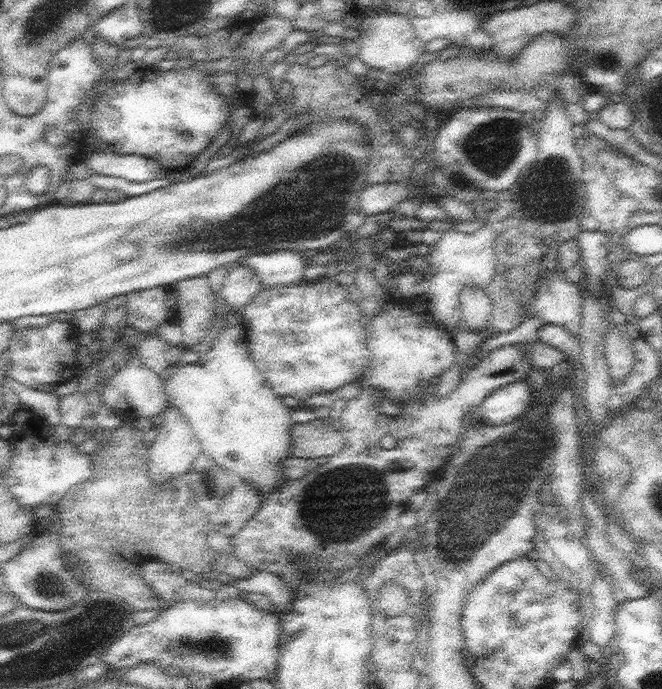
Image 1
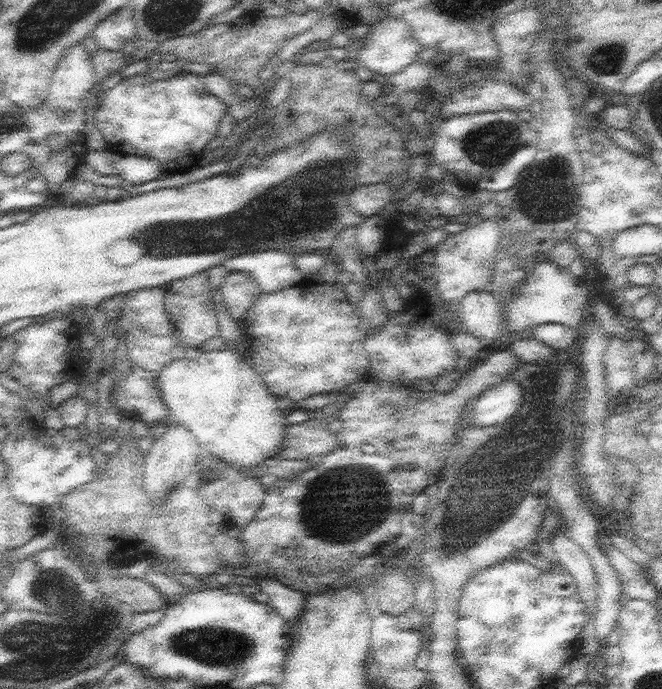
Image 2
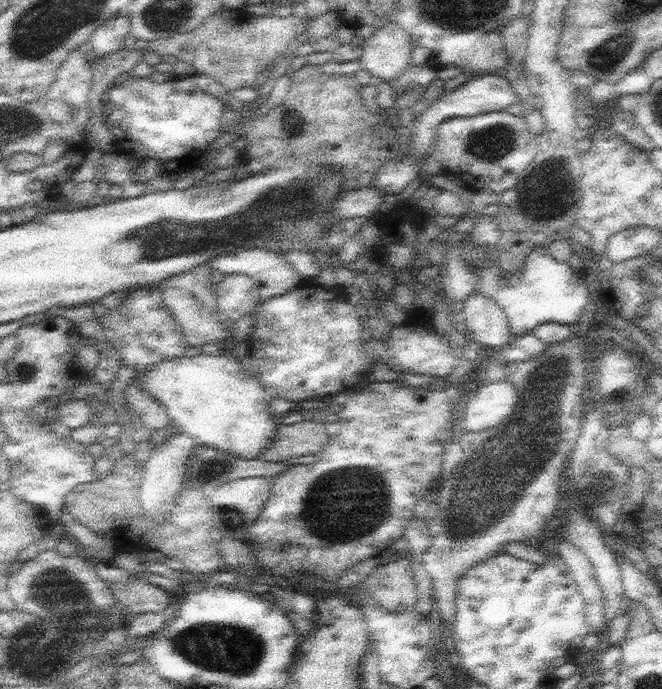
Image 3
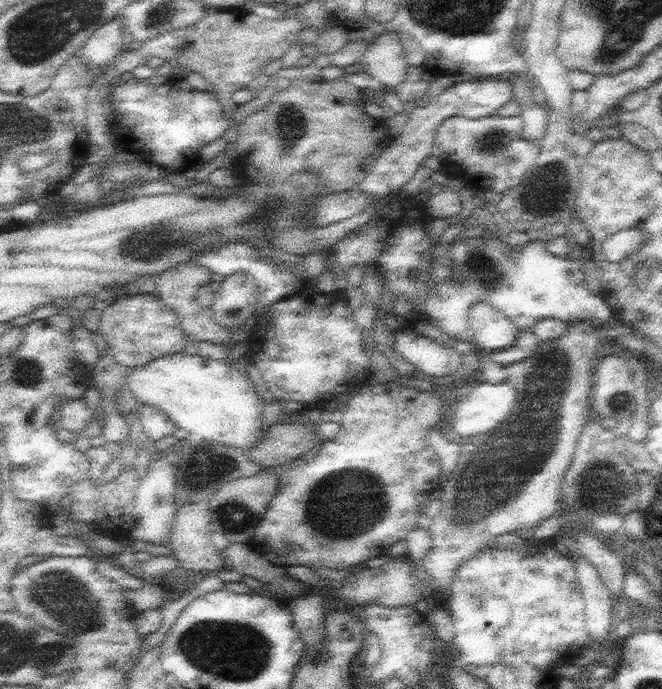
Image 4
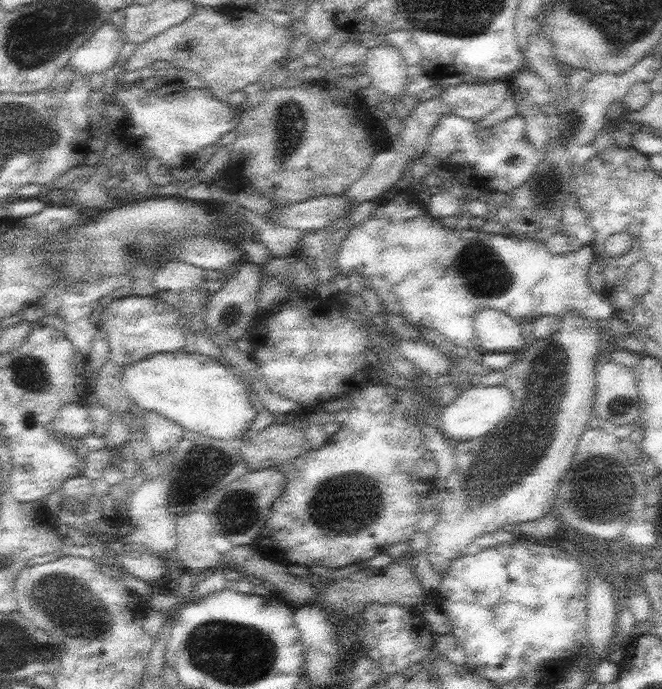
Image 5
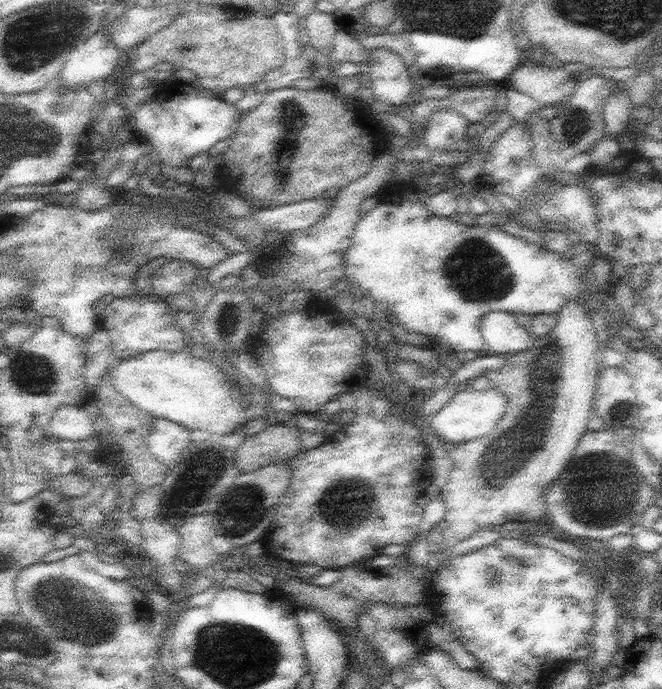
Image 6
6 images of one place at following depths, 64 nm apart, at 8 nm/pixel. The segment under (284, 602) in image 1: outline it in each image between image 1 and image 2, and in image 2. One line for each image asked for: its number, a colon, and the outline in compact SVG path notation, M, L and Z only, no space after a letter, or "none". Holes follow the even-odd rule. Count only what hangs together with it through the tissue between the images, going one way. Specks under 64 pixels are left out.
2: M257 578L259 594L267 596L267 602L275 608L275 612L287 620L287 622L297 622L299 616L303 614L305 608L305 594L293 590L291 586L283 584L277 578Z

